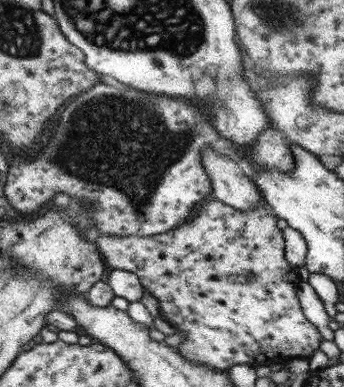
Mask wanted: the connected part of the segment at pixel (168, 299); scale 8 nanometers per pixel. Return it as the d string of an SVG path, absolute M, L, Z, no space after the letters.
M213 195L207 198L207 201L195 211L195 217L193 219L187 221L184 225L167 231L167 233L154 236L95 236L95 241L99 245L99 252L103 255L103 260L106 262L107 270L121 269L135 273L139 277L141 285L153 297L158 299L162 318L170 324L173 323L177 327L175 328L176 331L184 337L184 341L175 347L177 347L177 350L185 358L189 358L195 364L207 364L207 366L211 366L215 370L227 371L233 365L239 365L240 363L254 366L270 364L286 365L291 359L313 359L313 353L315 351L321 351L321 347L325 347L325 339L323 339L321 331L303 313L303 307L301 307L301 301L299 301L299 295L297 295L297 289L299 289L302 281L301 271L299 271L298 265L293 265L285 259L285 251L283 251L285 249L285 239L283 239L281 229L277 227L276 217L268 210L266 205L263 205L263 199L255 210L239 211L230 207L228 204L215 200Z

